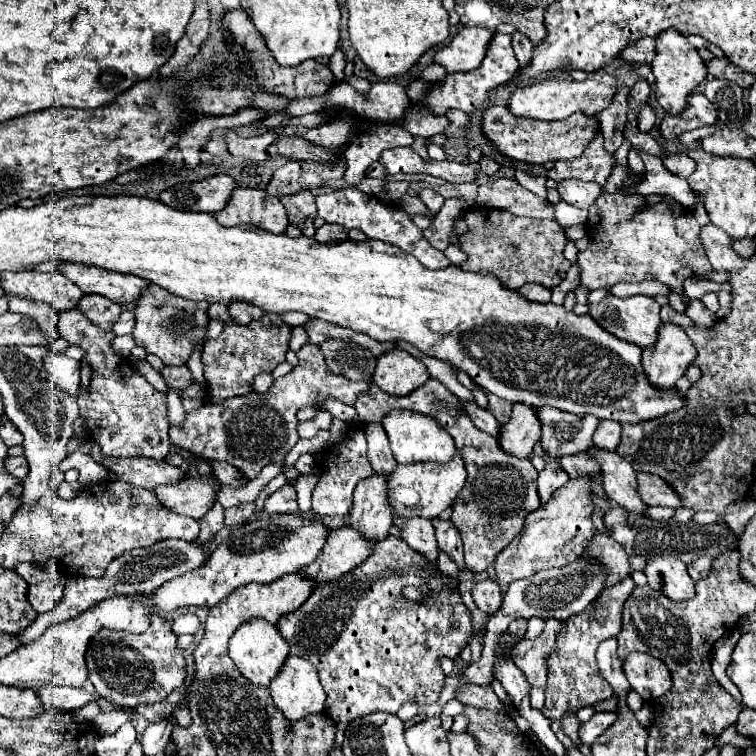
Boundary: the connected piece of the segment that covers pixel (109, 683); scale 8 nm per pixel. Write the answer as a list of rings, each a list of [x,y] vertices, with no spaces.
[[[156,617],[152,619],[152,627],[140,635],[128,635],[118,631],[100,631],[88,649],[88,679],[92,681],[96,693],[110,703],[122,709],[136,709],[138,705],[148,705],[156,701],[164,701],[176,687],[184,685],[186,677],[186,661],[182,657],[182,649],[176,647],[176,635],[172,633],[172,623],[168,619]]]

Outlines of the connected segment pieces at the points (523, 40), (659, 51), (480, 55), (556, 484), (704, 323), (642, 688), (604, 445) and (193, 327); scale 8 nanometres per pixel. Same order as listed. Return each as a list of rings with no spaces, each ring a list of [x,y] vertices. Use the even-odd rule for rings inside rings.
[[[516,31],[516,33],[512,35],[512,49],[514,49],[514,53],[516,53],[516,59],[518,59],[520,67],[522,67],[524,63],[528,63],[530,55],[532,55],[532,47],[534,47],[532,41],[530,41],[524,33]]]
[[[668,29],[656,37],[656,57],[650,63],[656,77],[656,101],[664,113],[680,115],[688,107],[688,95],[706,79],[706,65],[698,51],[678,31]]]
[[[462,27],[458,35],[452,39],[452,43],[442,47],[434,55],[434,61],[440,63],[448,73],[472,71],[482,63],[492,37],[494,33],[490,29]]]
[[[548,463],[546,469],[538,475],[538,495],[540,495],[540,503],[546,505],[548,499],[554,495],[556,489],[564,487],[568,481],[568,473],[560,469],[558,463]]]
[[[692,299],[692,303],[688,303],[686,315],[694,321],[696,327],[712,327],[712,325],[718,321],[716,313],[708,311],[708,309],[702,305],[700,299]]]
[[[644,653],[628,655],[622,661],[622,669],[628,677],[630,687],[644,701],[658,699],[672,689],[672,677],[668,667],[652,655],[644,655]]]
[[[602,421],[600,427],[596,429],[594,445],[598,449],[616,451],[616,447],[620,445],[620,439],[622,439],[622,425],[620,423],[612,423],[612,421]]]
[[[148,285],[148,291],[144,291],[144,295],[136,301],[136,325],[132,331],[134,341],[138,347],[144,347],[148,355],[160,357],[164,365],[186,365],[200,341],[206,339],[210,323],[208,307],[210,303],[206,301],[188,301],[164,291],[162,287]]]

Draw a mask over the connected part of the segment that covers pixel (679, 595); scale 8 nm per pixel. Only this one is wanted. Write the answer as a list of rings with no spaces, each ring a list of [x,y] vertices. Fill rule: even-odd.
[[[656,555],[644,569],[648,585],[672,601],[686,601],[694,597],[694,581],[686,571],[686,565],[672,555]]]

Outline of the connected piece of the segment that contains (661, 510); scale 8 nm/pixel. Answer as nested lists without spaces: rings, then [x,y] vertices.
[[[650,507],[648,509],[648,517],[656,521],[672,521],[674,515],[675,510],[668,507]]]

